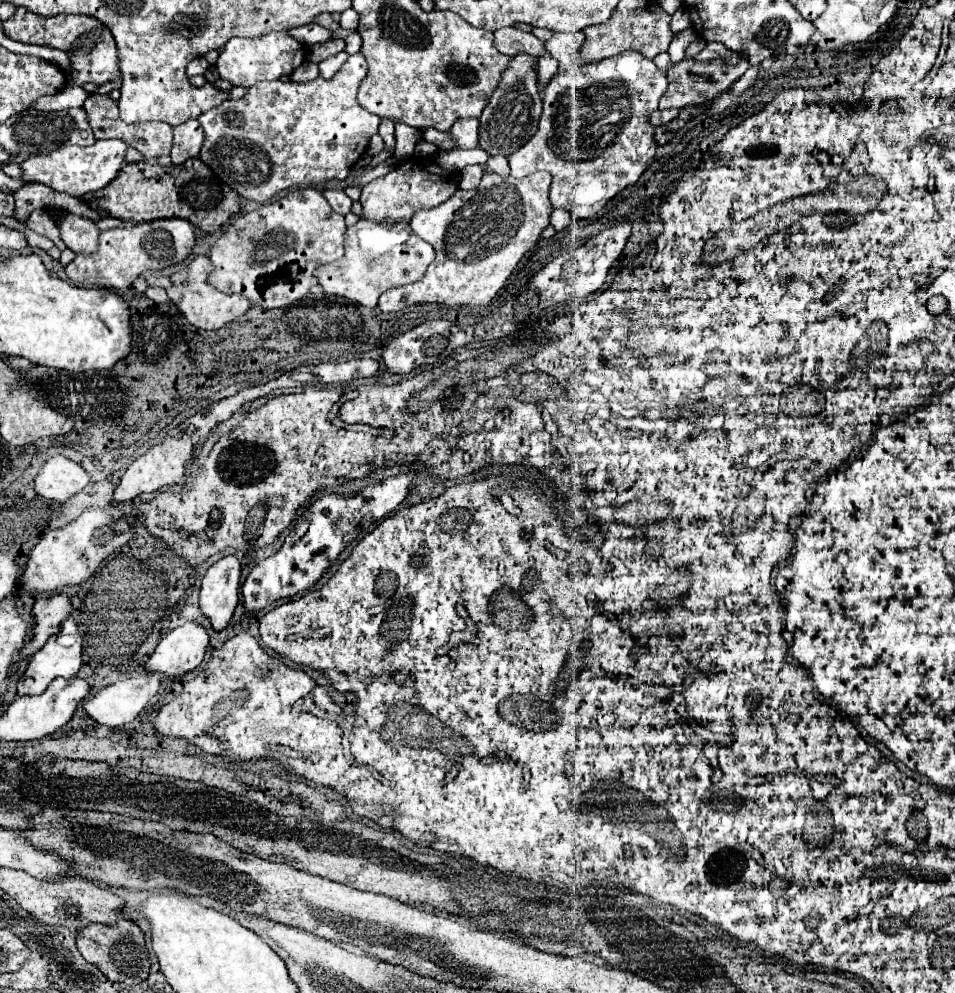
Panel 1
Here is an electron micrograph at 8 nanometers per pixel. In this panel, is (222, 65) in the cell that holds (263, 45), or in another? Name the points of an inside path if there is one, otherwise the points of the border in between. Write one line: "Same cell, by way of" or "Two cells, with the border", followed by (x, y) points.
Same cell, by way of (222, 62)

